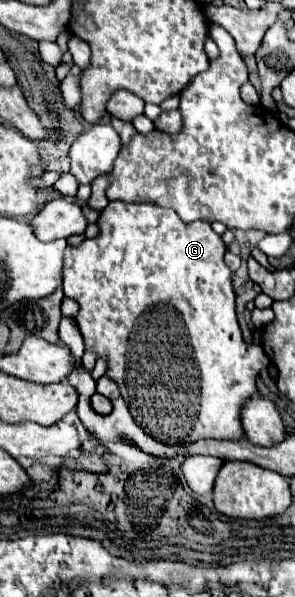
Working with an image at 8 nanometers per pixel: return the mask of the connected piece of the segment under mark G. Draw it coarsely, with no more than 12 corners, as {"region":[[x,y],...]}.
{"region":[[112,201],[64,249],[86,351],[164,445],[270,365],[208,221]]}

